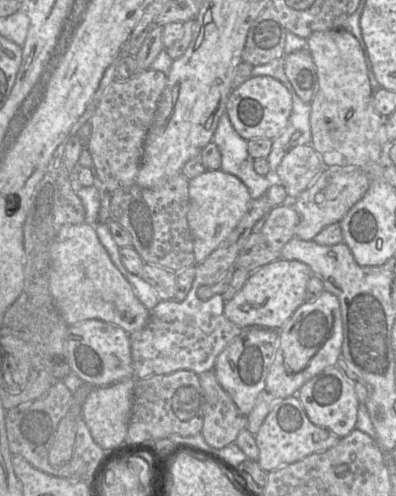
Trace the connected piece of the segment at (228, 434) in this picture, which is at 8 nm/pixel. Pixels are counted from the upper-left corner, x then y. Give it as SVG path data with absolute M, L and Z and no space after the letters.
M215 372L199 374L204 396L203 426L201 434L213 448L223 448L233 443L248 424L229 394L219 384Z

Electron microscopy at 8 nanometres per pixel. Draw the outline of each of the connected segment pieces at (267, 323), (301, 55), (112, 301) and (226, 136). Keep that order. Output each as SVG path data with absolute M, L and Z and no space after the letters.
M278 259L251 272L242 289L224 306L224 315L234 324L242 327L262 327L280 329L292 316L294 311L305 303L305 292L309 279L312 276L310 268L297 260Z
M302 49L283 58L284 72L299 98L310 103L317 91L318 76L316 66L308 49Z
M95 225L62 226L50 247L49 257L49 290L67 325L97 319L131 334L146 324L149 310L139 301L129 281L111 261L99 241Z
M226 112L220 117L218 126L214 132L212 142L216 144L221 154L221 170L239 178L247 187L251 199L263 196L272 184L272 176L261 176L254 170L254 159L247 151L247 141L234 129Z

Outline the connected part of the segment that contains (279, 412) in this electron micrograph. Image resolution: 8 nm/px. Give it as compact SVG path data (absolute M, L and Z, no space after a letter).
M292 395L274 404L255 434L259 449L257 462L264 471L271 472L298 462L311 454L326 451L335 446L339 440L340 438L330 430L313 424L297 395Z

